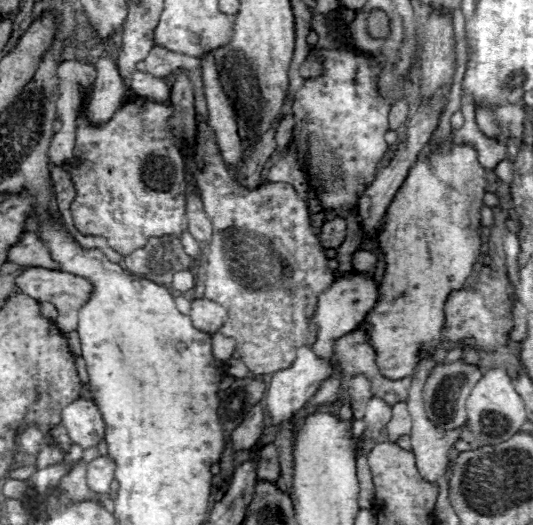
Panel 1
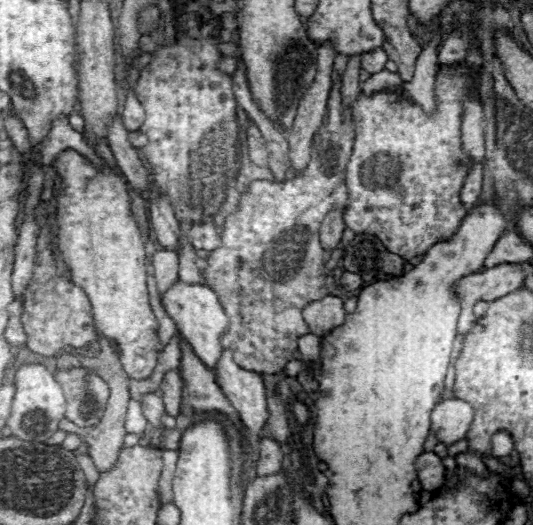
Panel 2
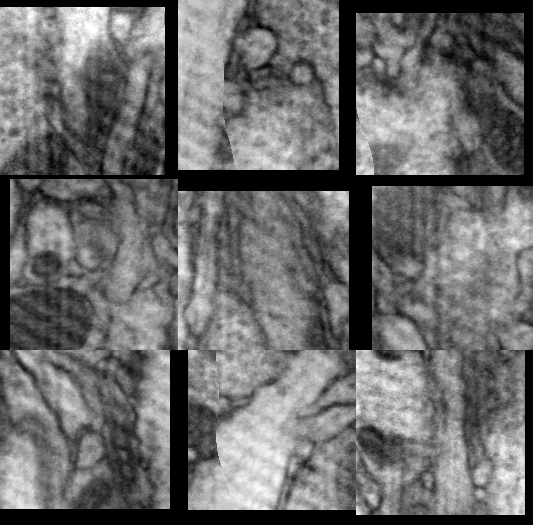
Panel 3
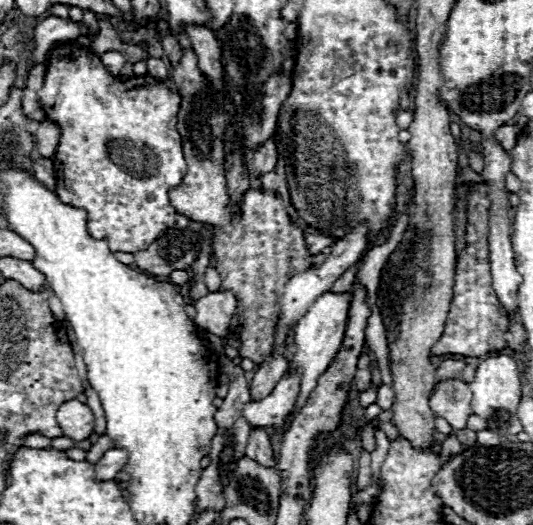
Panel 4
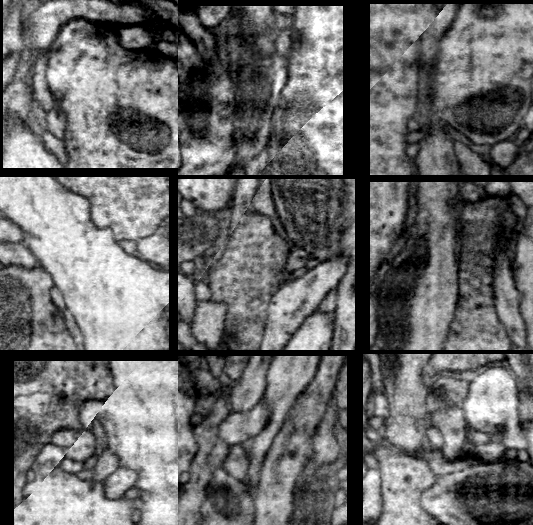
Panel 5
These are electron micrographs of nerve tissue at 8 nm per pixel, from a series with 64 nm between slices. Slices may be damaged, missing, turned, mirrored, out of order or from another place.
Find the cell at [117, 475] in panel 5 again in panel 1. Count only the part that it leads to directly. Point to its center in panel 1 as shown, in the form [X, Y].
[100, 471]

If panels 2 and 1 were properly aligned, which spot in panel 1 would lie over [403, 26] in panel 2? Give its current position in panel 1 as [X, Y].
[129, 26]

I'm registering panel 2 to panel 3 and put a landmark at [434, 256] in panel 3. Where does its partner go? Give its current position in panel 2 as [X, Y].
[236, 229]

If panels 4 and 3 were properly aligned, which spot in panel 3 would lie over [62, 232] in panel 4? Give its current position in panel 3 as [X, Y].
[299, 375]

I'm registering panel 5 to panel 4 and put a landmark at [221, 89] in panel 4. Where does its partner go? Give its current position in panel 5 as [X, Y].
[219, 83]

